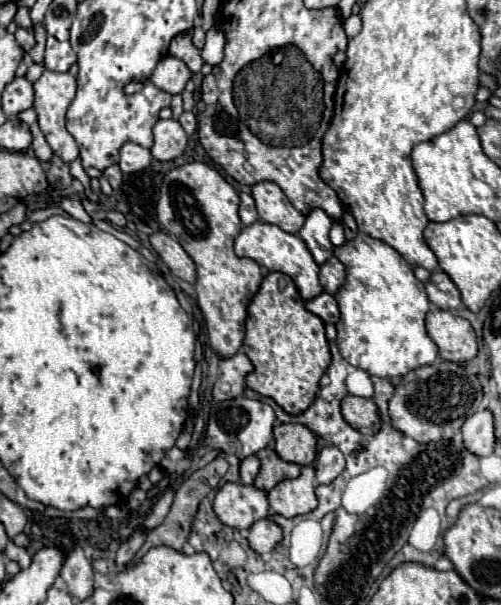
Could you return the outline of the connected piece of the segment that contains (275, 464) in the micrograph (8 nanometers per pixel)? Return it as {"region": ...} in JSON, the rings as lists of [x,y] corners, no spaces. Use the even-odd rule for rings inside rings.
{"region":[[[271,446],[259,450],[257,456],[261,460],[261,470],[259,470],[257,478],[255,478],[255,486],[261,488],[261,490],[271,490],[281,480],[297,478],[299,472],[301,472],[301,466],[299,464],[281,460]]]}

